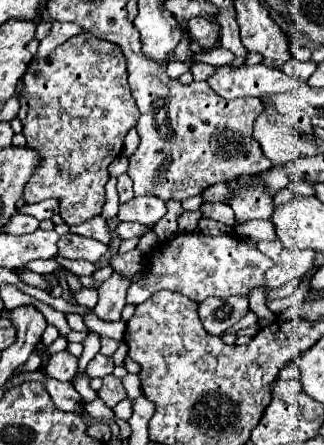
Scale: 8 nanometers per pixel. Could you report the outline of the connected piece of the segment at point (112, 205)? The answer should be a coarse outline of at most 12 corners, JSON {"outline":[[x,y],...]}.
{"outline":[[115,178],[105,186],[105,200],[101,216],[111,220],[119,210]]}

